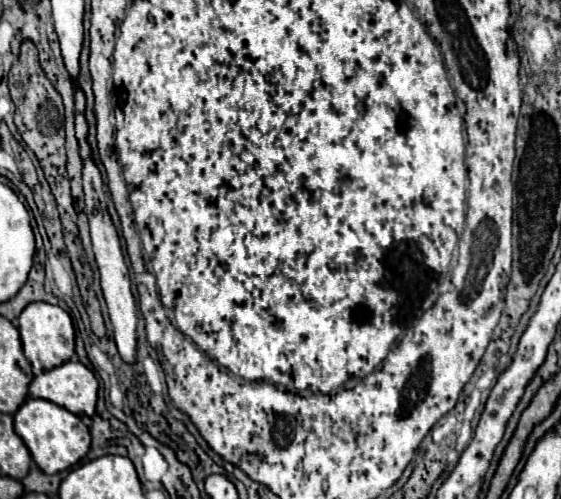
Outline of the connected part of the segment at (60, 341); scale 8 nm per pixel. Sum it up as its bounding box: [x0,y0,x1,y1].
[20,302,74,372]

